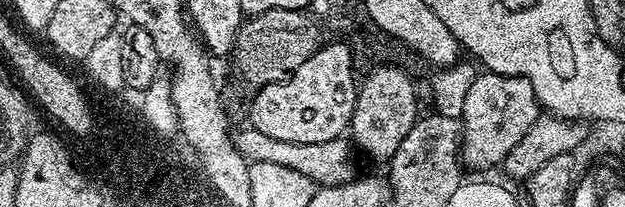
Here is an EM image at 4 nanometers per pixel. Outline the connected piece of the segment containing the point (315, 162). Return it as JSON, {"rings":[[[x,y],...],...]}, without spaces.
{"rings":[[[243,127],[238,131],[240,133],[236,132],[233,137],[235,149],[248,163],[278,163],[280,167],[290,167],[317,187],[347,184],[357,177],[355,165],[351,162],[352,146],[343,137],[325,143],[285,143],[285,139],[273,139],[273,135],[265,135],[254,127]]]}

